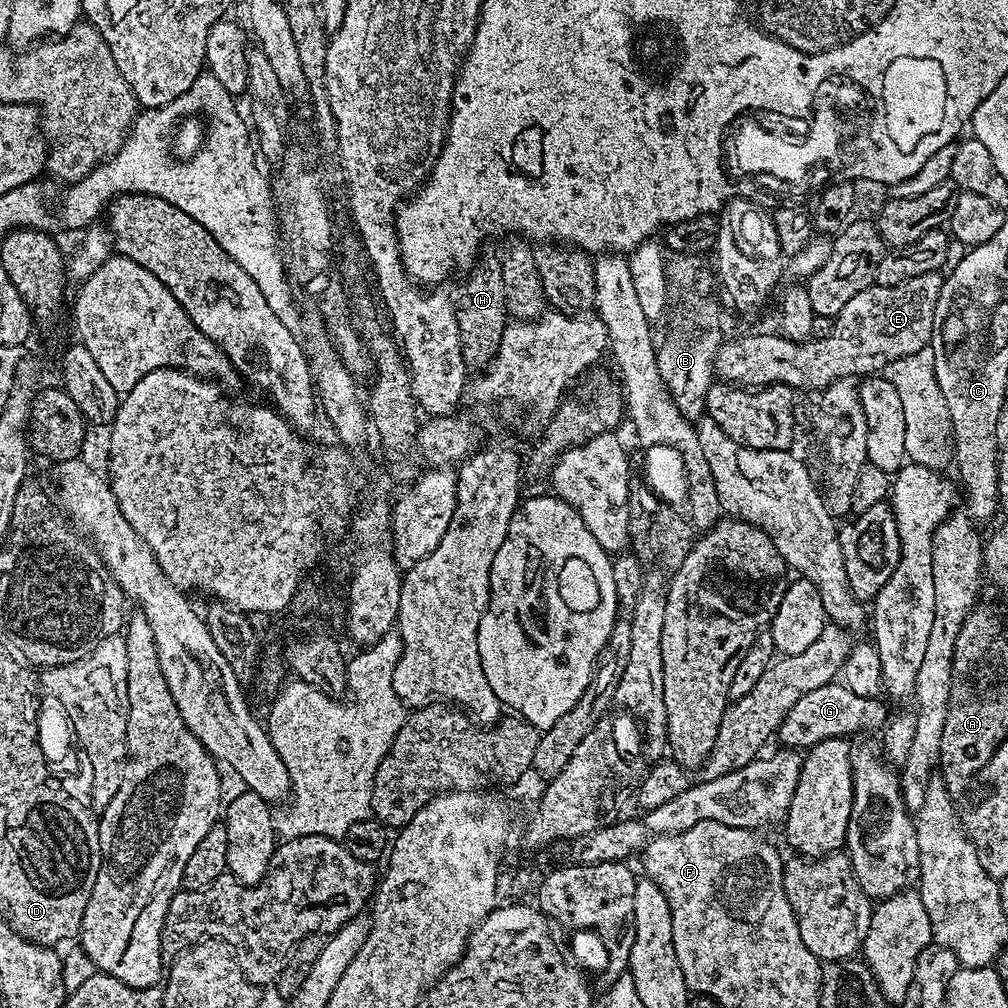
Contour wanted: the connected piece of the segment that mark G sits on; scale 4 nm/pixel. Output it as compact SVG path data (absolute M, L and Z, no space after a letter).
M842 682L820 686L804 694L790 713L783 719L776 738L783 747L793 750L807 750L818 742L846 738L858 732L872 732L883 729L890 719L888 706L883 699L857 696Z

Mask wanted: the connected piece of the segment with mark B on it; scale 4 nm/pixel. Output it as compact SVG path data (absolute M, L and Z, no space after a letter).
M673 255L667 261L669 281L680 283L680 302L684 308L680 308L672 316L672 325L668 328L668 337L657 347L656 357L658 358L658 372L662 374L662 378L666 382L666 386L670 390L670 394L674 398L674 402L678 406L678 410L682 410L682 414L688 420L693 422L705 415L704 403L706 402L706 394L710 390L710 386L714 382L714 365L716 363L716 351L724 343L725 333L720 333L720 308L716 305L716 300L712 296L708 296L712 292L712 287L717 287L718 280L714 275L714 268L711 263L708 264L703 255Z

